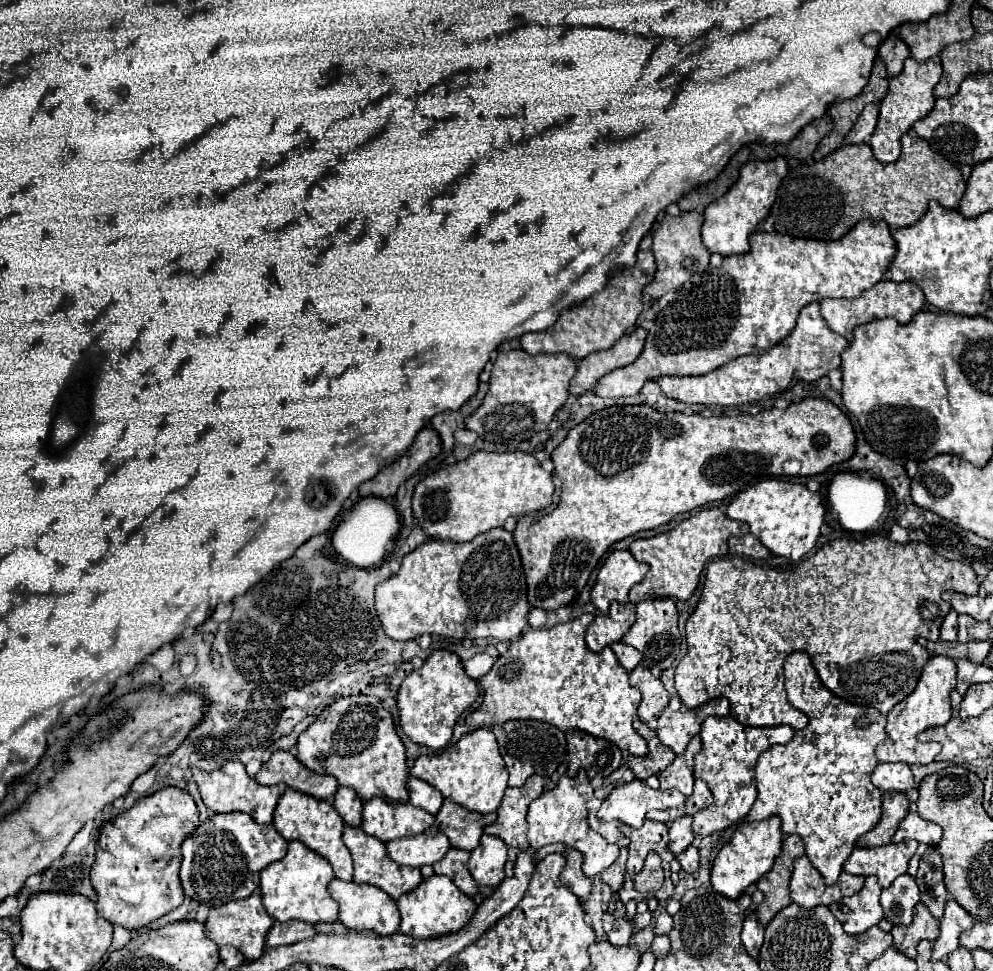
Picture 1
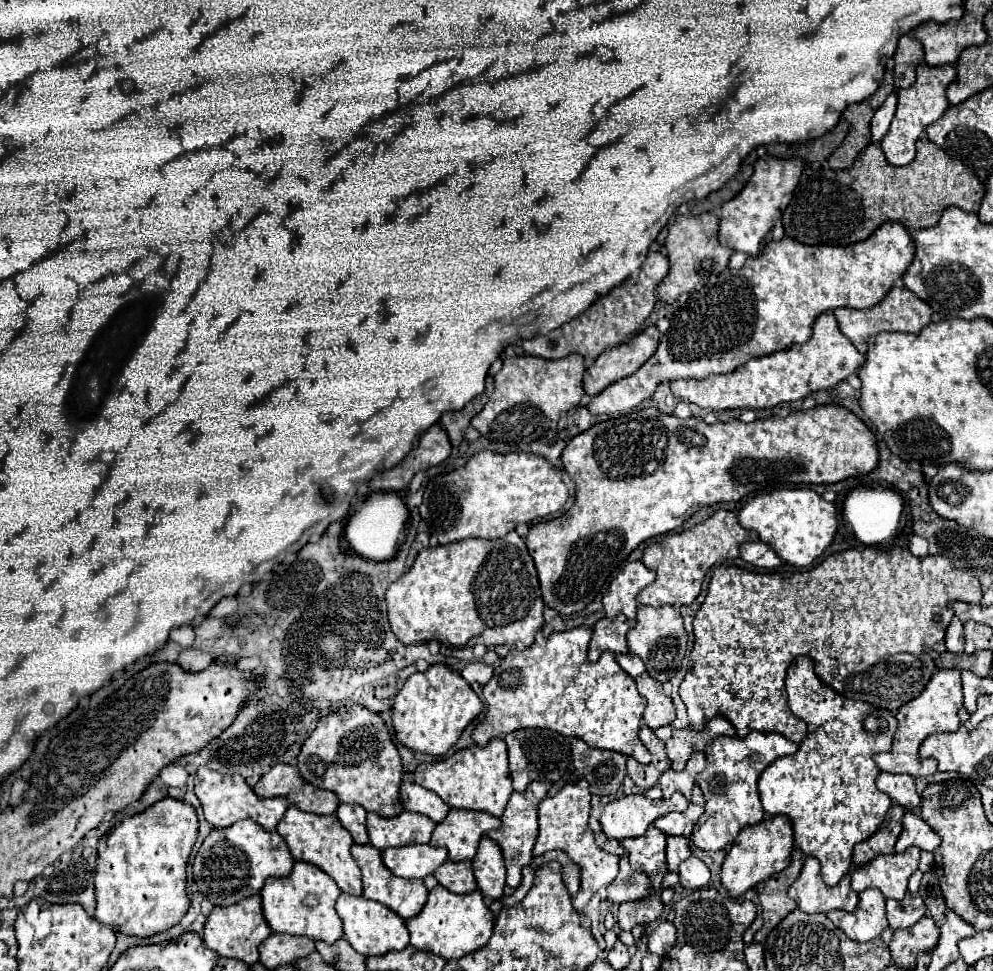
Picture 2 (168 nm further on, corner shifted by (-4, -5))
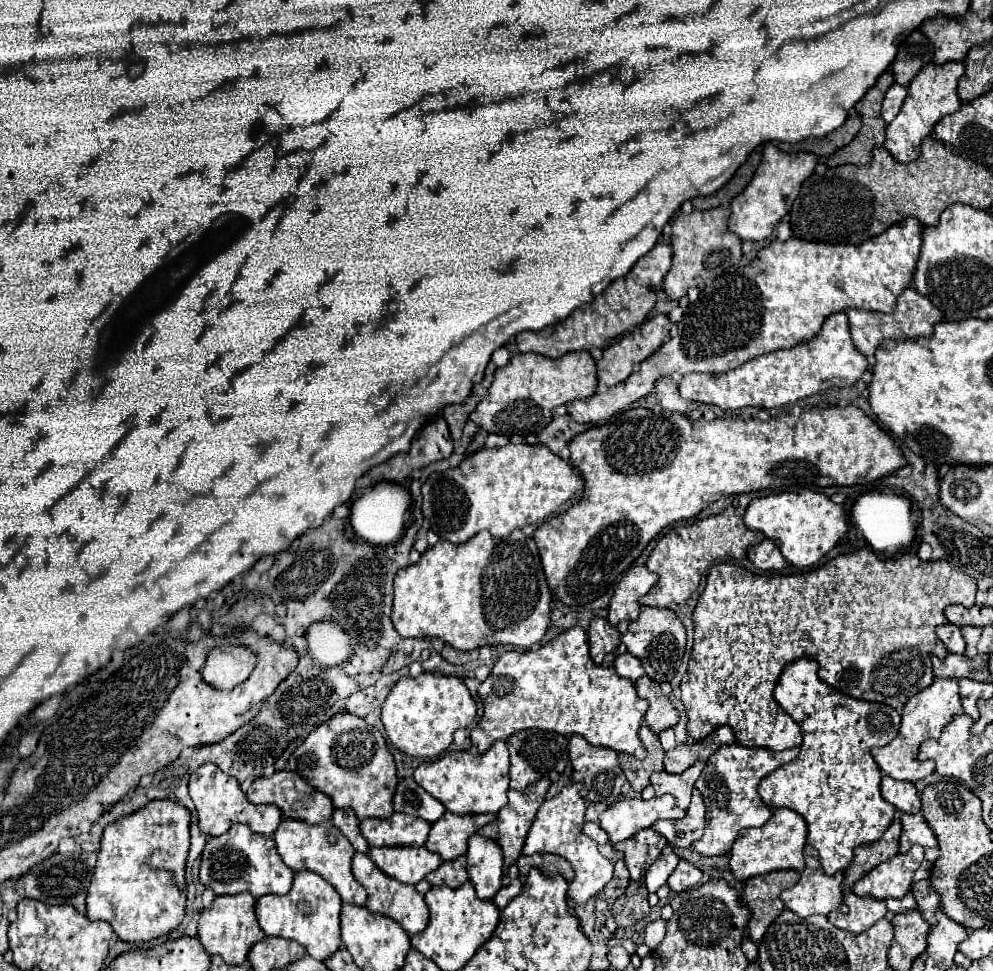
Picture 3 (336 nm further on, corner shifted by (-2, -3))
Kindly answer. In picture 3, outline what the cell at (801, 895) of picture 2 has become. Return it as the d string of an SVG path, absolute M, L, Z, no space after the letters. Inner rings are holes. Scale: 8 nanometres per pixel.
M805 845L805 871L797 885L781 893L785 907L799 917L829 915L831 911L847 911L843 903L843 873L825 875L815 847Z

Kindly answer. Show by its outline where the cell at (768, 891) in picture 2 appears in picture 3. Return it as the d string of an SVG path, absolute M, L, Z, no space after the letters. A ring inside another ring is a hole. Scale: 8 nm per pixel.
M773 871L745 881L741 901L751 911L747 931L753 943L761 941L769 923L775 921L777 915L785 909L783 901L779 899L779 893L783 889L793 887L797 881L799 881L797 871Z

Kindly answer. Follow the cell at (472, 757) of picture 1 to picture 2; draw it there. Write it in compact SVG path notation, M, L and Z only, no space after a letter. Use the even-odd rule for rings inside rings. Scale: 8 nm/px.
M491 739L485 747L473 745L461 751L455 751L451 757L419 765L415 769L415 783L435 791L449 807L457 809L473 809L473 811L485 811L495 817L503 815L503 809L507 807L509 795L513 793L511 777L507 769L507 747L503 739Z

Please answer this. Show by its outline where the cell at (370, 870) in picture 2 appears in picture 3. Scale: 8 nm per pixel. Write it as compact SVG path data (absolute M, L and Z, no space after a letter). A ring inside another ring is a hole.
M355 853L355 857L353 857L353 875L365 887L365 891L369 893L365 907L371 913L379 913L379 915L391 917L409 935L417 935L417 933L421 933L427 927L429 909L427 909L427 905L423 901L423 895L419 895L413 885L405 885L405 883L399 883L397 879L391 879L389 875L383 875L383 871L379 871L375 867L375 863L369 859L369 855L365 855L365 853L363 855Z

